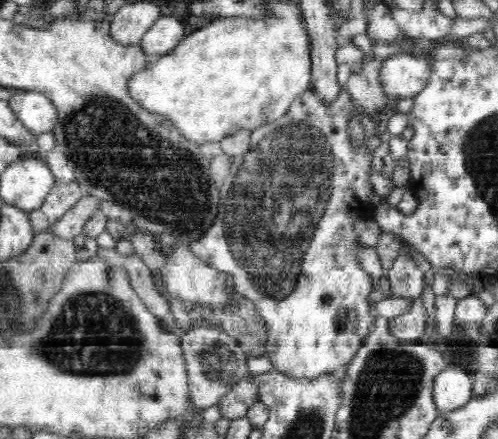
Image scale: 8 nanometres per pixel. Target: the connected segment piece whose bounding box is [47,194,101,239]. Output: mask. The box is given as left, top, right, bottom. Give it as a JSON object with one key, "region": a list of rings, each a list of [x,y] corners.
{"region":[[[92,194],[84,196],[81,200],[60,220],[49,226],[48,231],[58,235],[63,239],[74,239],[78,234],[82,234],[84,224],[94,216],[94,212],[100,208],[101,202]]]}

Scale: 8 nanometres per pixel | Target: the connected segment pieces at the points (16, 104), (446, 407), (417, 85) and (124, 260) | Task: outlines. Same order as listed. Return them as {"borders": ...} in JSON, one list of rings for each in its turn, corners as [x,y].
{"borders":[[[[14,90],[8,102],[16,118],[34,136],[52,132],[57,112],[53,102],[45,94],[35,90]]],[[[444,368],[434,380],[434,400],[438,412],[448,413],[472,400],[470,373],[458,368]]],[[[407,54],[392,55],[383,62],[380,73],[382,89],[392,99],[410,98],[424,90],[430,73],[428,61]]],[[[98,247],[97,254],[106,257],[112,263],[118,263],[118,265],[122,263],[126,267],[128,278],[131,279],[131,285],[135,287],[136,294],[143,299],[143,303],[148,307],[148,310],[160,319],[160,324],[166,331],[172,333],[176,330],[176,321],[174,315],[170,312],[170,303],[159,293],[154,284],[151,270],[146,266],[139,252],[127,256],[118,253],[115,248]]]]}

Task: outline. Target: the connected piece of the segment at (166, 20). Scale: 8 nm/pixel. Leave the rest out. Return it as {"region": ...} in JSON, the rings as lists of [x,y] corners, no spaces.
{"region":[[[160,16],[154,26],[142,36],[139,45],[151,57],[169,54],[184,38],[184,25],[175,16]]]}

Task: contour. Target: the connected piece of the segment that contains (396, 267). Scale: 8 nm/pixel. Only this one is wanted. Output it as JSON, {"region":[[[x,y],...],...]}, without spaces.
{"region":[[[399,251],[392,268],[388,270],[388,279],[392,296],[413,300],[420,297],[424,286],[424,272],[404,251]]]}

